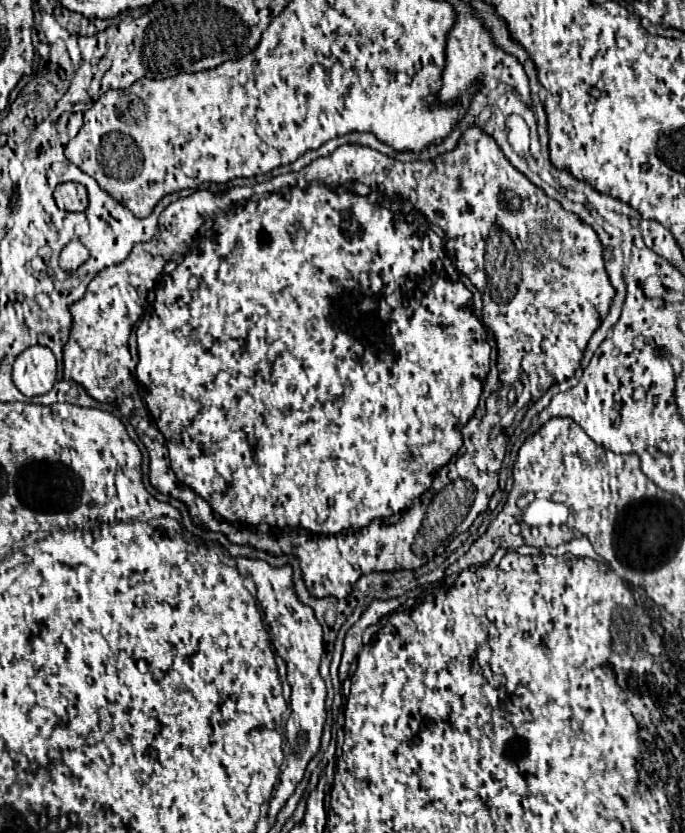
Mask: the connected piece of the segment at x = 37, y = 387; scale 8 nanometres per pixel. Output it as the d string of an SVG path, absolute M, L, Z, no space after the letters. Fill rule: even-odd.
M34 345L16 357L12 379L26 397L44 395L56 381L56 359L48 347Z

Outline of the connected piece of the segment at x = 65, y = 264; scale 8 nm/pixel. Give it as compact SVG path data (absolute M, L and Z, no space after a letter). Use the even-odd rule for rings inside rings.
M72 239L64 249L62 249L62 253L60 253L60 267L62 269L76 269L76 267L80 267L86 259L90 257L90 253L88 253L88 249L78 241L78 239Z

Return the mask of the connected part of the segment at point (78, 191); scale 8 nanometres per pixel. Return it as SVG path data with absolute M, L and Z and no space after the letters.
M60 183L54 191L56 205L64 211L84 211L88 207L88 193L86 187L80 183Z

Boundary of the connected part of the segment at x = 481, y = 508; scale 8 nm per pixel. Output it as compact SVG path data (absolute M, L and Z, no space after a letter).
M474 497L472 511L470 511L470 513L468 513L468 517L464 519L464 527L466 527L466 529L472 525L472 521L474 521L480 513L484 513L484 511L488 509L488 501L490 501L490 497Z

